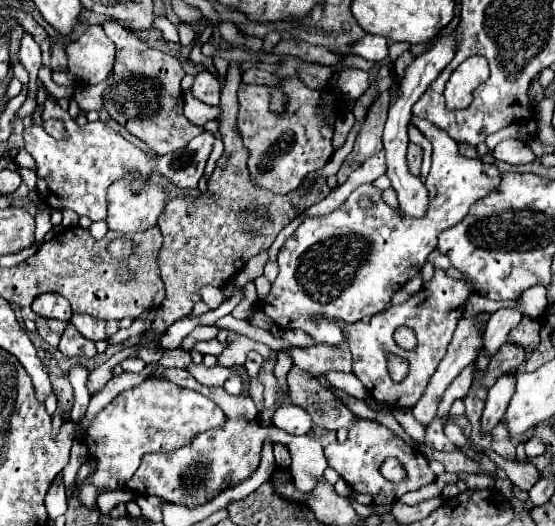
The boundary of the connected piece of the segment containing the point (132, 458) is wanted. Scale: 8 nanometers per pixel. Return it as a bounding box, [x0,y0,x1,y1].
[79,378,223,508]

